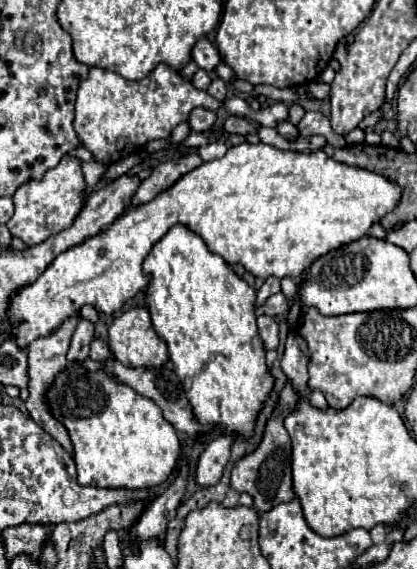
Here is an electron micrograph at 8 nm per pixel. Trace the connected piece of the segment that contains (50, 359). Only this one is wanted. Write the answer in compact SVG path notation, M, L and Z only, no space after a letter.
M78 314L70 316L68 320L64 320L64 322L60 324L60 328L56 328L50 336L36 338L36 340L30 342L28 348L26 348L26 354L28 354L28 378L30 378L30 382L28 382L30 396L28 396L28 400L26 400L26 408L28 408L30 416L32 416L32 420L34 420L38 426L42 426L54 440L58 440L68 454L74 452L74 450L72 450L72 442L70 442L70 438L68 438L66 428L52 418L52 414L48 412L48 408L44 408L44 388L48 388L48 380L52 380L52 376L56 376L56 372L60 372L60 368L64 368L64 364L66 364L66 352L68 352L70 338L72 338L72 332L74 332L74 328L76 328L76 322L78 322Z

